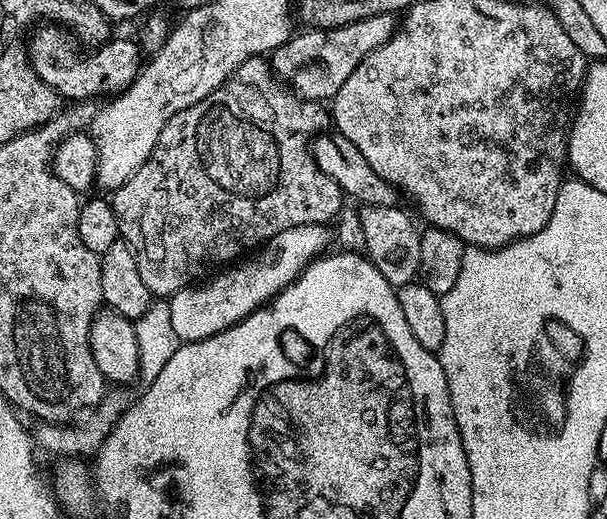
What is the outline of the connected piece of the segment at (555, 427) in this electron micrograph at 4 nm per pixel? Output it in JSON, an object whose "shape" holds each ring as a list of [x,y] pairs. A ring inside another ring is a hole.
{"shape":[[[546,315],[546,319],[555,319],[555,325],[571,331],[579,337],[581,347],[585,349],[575,367],[565,365],[557,353],[551,351],[551,337],[545,331],[535,331],[535,339],[531,339],[531,347],[521,356],[521,361],[516,361],[509,369],[511,382],[511,415],[515,415],[515,423],[519,427],[527,427],[531,435],[544,435],[546,439],[555,439],[563,436],[567,422],[571,419],[571,390],[575,388],[575,375],[583,371],[583,363],[587,363],[587,335],[583,331],[575,331],[567,319],[559,319],[559,315]]]}

